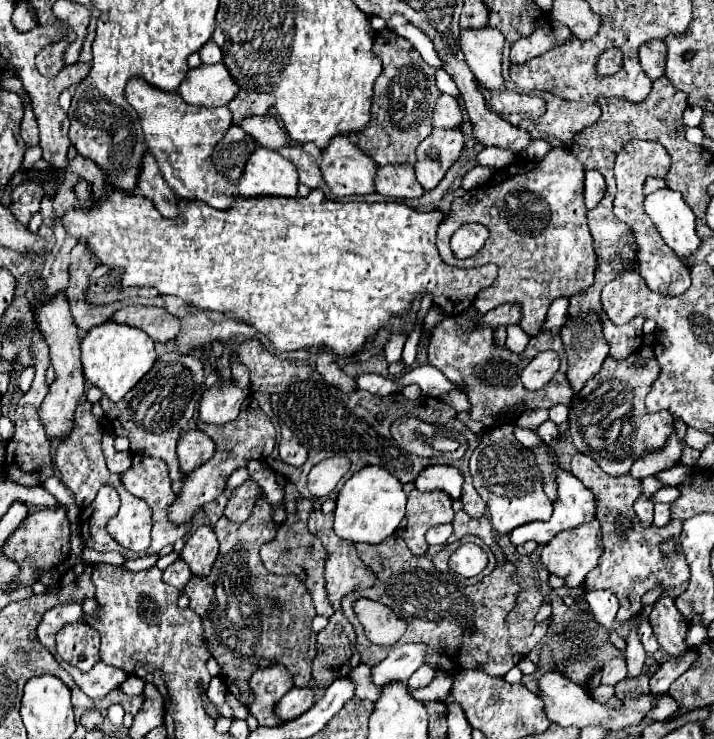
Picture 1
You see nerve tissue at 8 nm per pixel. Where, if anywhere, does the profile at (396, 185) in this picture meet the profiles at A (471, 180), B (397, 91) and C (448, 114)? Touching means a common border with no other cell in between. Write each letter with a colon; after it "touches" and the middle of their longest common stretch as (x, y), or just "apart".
A: apart
B: touches (395, 164)
C: apart

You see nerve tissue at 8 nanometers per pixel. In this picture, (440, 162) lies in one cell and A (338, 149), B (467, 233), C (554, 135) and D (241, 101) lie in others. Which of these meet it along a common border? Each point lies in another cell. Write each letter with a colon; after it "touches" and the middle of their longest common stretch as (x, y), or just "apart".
A: apart
B: apart
C: apart
D: apart

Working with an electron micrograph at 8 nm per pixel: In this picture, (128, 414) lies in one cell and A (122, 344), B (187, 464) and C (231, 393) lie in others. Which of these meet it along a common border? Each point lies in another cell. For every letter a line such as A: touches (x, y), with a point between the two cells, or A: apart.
A: touches (139, 380)
B: touches (177, 455)
C: touches (198, 403)

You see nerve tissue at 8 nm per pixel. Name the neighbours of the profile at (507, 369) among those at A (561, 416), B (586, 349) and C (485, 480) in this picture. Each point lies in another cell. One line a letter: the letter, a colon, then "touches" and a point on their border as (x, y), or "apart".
A: touches (558, 404)
B: touches (566, 364)
C: touches (500, 424)

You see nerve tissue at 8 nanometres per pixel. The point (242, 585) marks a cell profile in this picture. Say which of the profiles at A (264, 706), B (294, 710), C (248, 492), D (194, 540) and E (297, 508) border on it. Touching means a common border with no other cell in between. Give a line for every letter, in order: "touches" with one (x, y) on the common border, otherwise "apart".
A: touches (251, 687)
B: touches (302, 686)
C: touches (247, 517)
D: touches (215, 557)
E: touches (287, 573)

